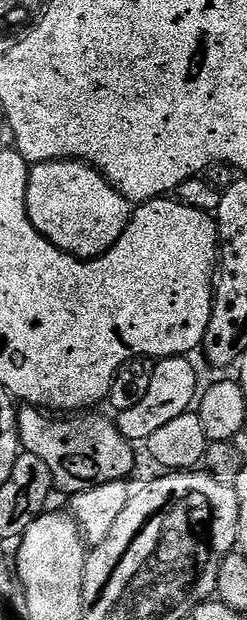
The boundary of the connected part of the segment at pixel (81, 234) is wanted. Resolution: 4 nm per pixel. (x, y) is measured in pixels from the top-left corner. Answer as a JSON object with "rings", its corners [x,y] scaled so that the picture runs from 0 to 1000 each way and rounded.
{"rings":[[[211,258],[121,269],[109,345],[142,371],[239,403],[316,413],[324,419],[385,419],[449,403],[449,397],[482,394],[538,339],[543,331],[364,265],[320,258]]]}

